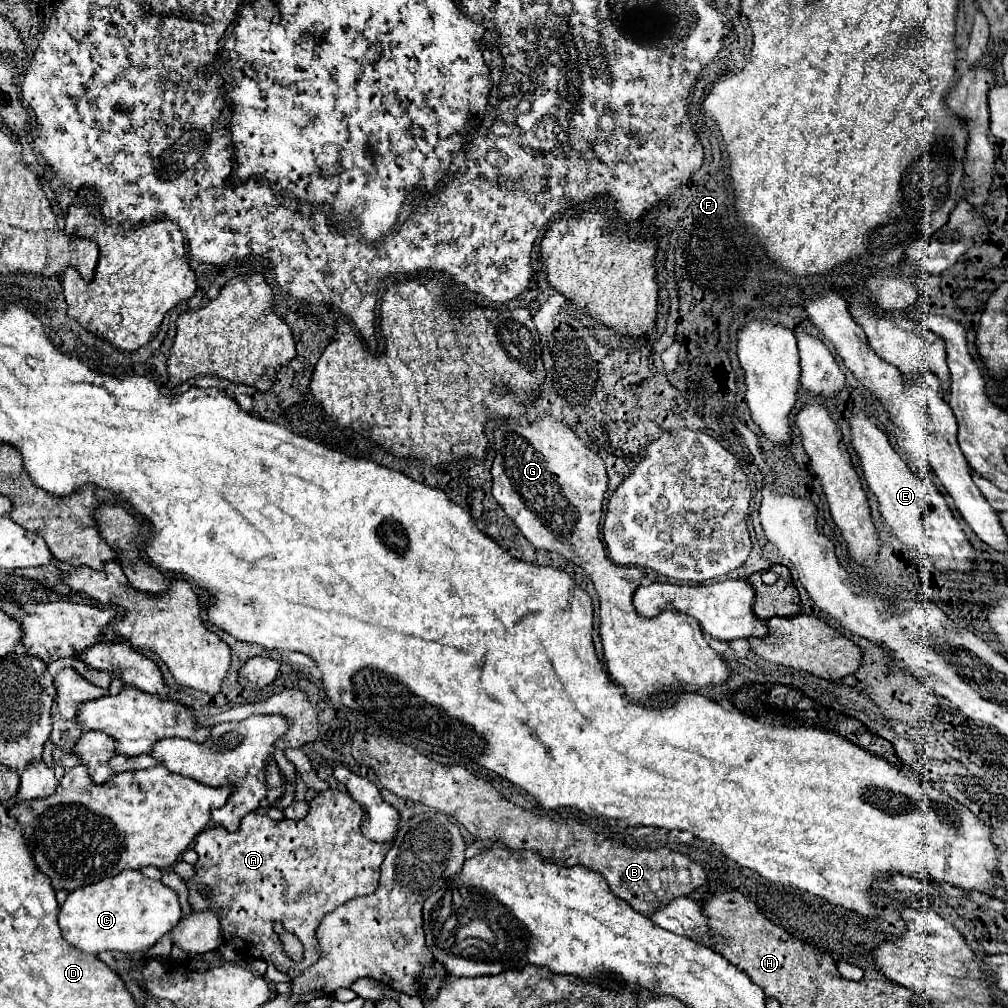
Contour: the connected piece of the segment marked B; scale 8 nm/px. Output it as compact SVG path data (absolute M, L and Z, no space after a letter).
M359 732L351 740L351 754L359 764L371 768L377 774L383 788L391 790L399 798L423 802L441 814L453 816L477 838L503 840L503 844L511 850L537 850L539 854L561 862L563 866L581 864L601 874L607 880L611 892L641 914L653 912L653 908L673 900L673 896L687 896L705 882L703 868L679 852L667 848L645 849L642 852L631 850L575 820L553 820L549 816L537 816L505 800L489 782L473 776L467 768L437 764L407 744Z

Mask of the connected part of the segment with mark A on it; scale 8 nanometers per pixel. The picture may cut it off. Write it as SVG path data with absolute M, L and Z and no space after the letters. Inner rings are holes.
M329 788L329 790L325 790L325 792L319 792L319 794L309 802L309 812L307 812L307 816L305 816L303 820L287 820L287 818L285 818L285 820L281 820L281 822L273 822L269 816L263 816L263 814L259 814L259 812L253 812L253 814L245 816L245 820L241 820L241 826L239 826L237 832L229 832L229 830L219 828L219 826L207 826L207 828L197 836L197 840L195 840L195 852L199 854L199 860L197 860L197 864L195 864L195 876L193 876L193 880L187 882L191 908L193 908L193 910L205 910L205 908L209 908L209 910L217 912L217 914L219 914L219 920L221 920L221 934L223 934L225 942L229 942L229 944L233 944L233 946L237 948L237 952L241 952L241 954L245 954L245 956L263 958L263 960L267 960L267 962L273 962L275 968L281 970L281 972L285 972L285 970L289 970L289 968L295 968L295 970L305 970L305 968L309 968L309 966L311 966L313 962L317 962L317 960L321 958L321 954L323 954L323 950L321 950L321 946L319 946L319 942L317 942L317 934L315 934L315 932L317 932L317 926L319 926L319 922L321 922L321 918L323 918L325 914L333 912L337 906L345 904L347 900L351 900L351 898L355 898L355 896L367 896L367 894L373 894L373 892L377 890L379 866L381 866L385 854L389 852L391 842L373 842L373 840L365 838L365 836L361 834L361 828L359 828L361 820L363 820L363 808L361 808L361 804L359 804L357 800L353 800L353 796L351 796L349 792L341 792L341 790ZM275 924L281 924L283 930L295 934L295 936L301 940L301 944L303 944L303 948L305 948L305 958L303 958L301 962L291 960L289 954L283 950L283 944L281 944L281 940L279 940L279 934L277 934L275 928L273 928Z

